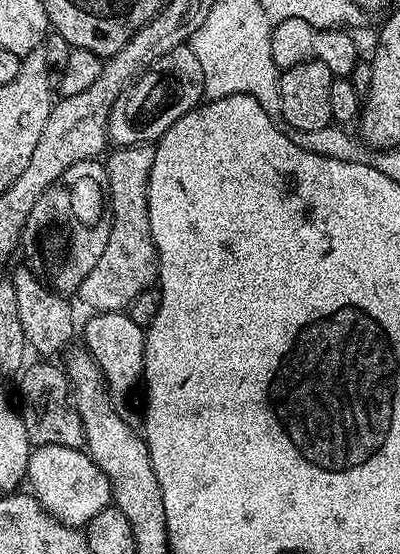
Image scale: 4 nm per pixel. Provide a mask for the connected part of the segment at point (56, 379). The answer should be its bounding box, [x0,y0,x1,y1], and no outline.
[20,360,84,449]

